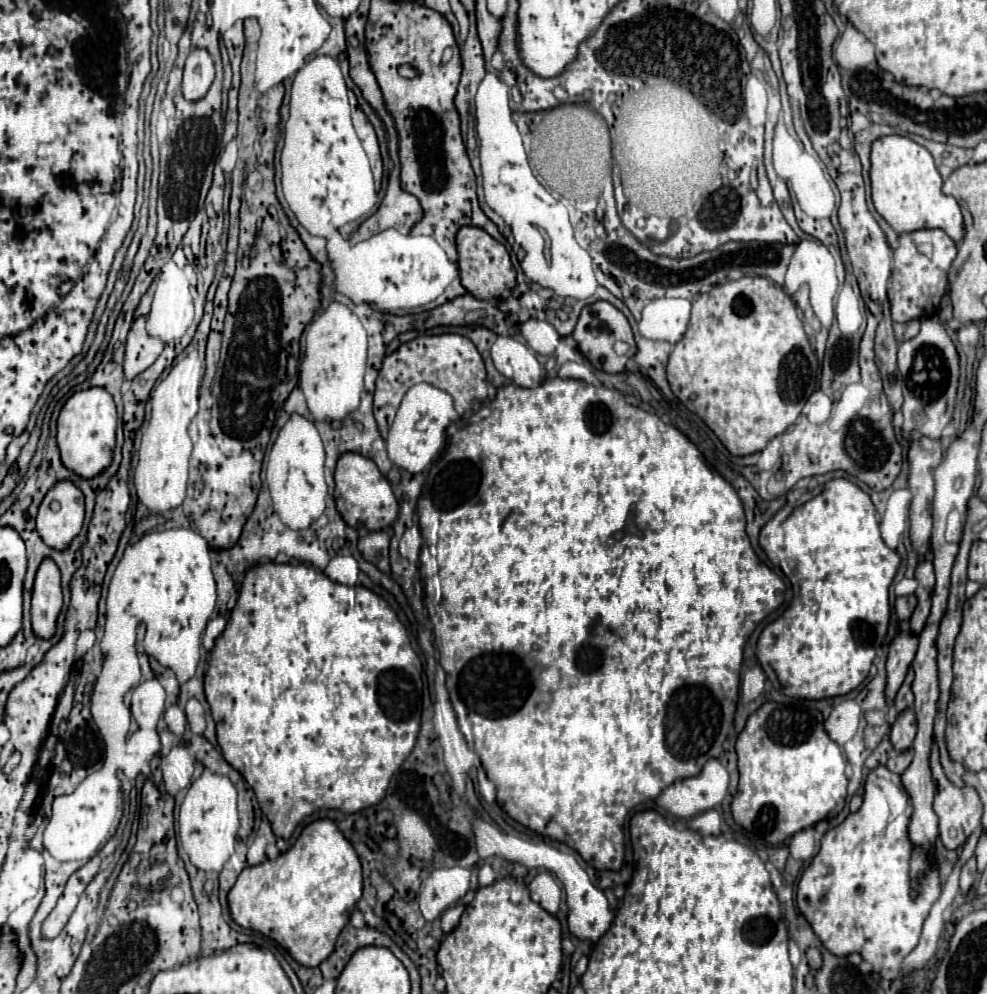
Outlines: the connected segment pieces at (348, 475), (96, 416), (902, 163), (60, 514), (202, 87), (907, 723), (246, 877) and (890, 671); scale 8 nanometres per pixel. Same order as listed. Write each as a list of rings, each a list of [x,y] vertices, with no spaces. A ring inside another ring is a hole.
[[[346,452],[336,466],[334,472],[336,480],[336,508],[344,522],[352,528],[366,528],[366,530],[386,530],[398,516],[398,502],[392,494],[390,482],[380,474],[378,466],[356,452]]]
[[[88,388],[76,392],[62,408],[58,416],[58,448],[64,466],[82,478],[96,478],[110,462],[116,446],[116,406],[112,396],[100,388]]]
[[[886,136],[872,144],[872,202],[878,214],[898,232],[942,228],[956,244],[964,238],[964,218],[956,198],[942,194],[942,176],[932,154],[906,136]]]
[[[58,482],[42,500],[36,530],[40,538],[54,550],[66,550],[80,534],[84,522],[84,494],[72,482]],[[52,502],[60,502],[60,510],[50,510]]]
[[[194,48],[184,66],[184,80],[182,80],[182,92],[184,98],[190,102],[196,102],[204,98],[204,94],[210,90],[214,78],[214,62],[206,50]]]
[[[904,710],[902,714],[898,714],[894,726],[890,728],[890,740],[896,750],[904,752],[912,746],[914,738],[916,738],[916,716],[912,710]]]
[[[326,818],[308,824],[296,844],[288,852],[280,854],[276,860],[266,860],[258,866],[244,868],[228,894],[228,904],[236,924],[274,938],[302,966],[318,966],[332,954],[334,942],[340,930],[348,924],[350,914],[362,897],[362,892],[362,865],[358,854],[342,836],[338,826]]]
[[[900,632],[894,642],[890,644],[890,652],[888,652],[888,662],[886,662],[886,702],[894,702],[896,692],[900,690],[906,672],[916,656],[916,646],[918,646],[918,638],[912,632]]]

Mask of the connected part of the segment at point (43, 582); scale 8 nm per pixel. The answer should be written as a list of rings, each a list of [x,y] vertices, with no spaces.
[[[46,558],[38,568],[32,590],[32,630],[38,638],[48,640],[54,636],[60,610],[62,610],[60,570],[50,558]]]

